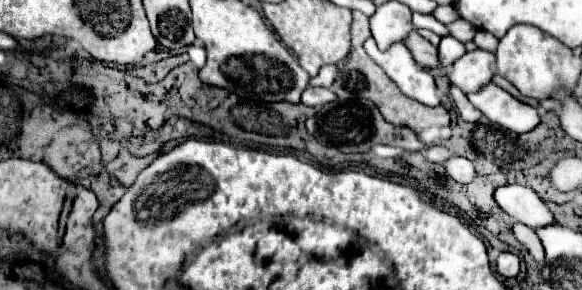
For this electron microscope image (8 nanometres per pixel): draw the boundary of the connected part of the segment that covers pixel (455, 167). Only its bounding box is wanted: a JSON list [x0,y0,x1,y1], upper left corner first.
[445,157,477,183]

